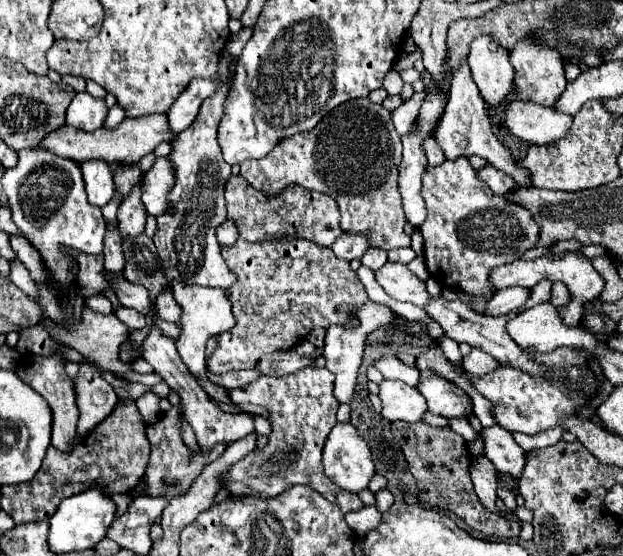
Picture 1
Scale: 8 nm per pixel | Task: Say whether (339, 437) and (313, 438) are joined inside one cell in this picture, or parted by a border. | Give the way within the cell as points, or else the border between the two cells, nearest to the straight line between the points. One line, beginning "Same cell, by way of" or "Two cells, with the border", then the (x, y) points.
Two cells, with the border (338, 423), (331, 429), (331, 433), (329, 433), (323, 447), (322, 464), (324, 474), (333, 483), (336, 483), (336, 486), (357, 494)

